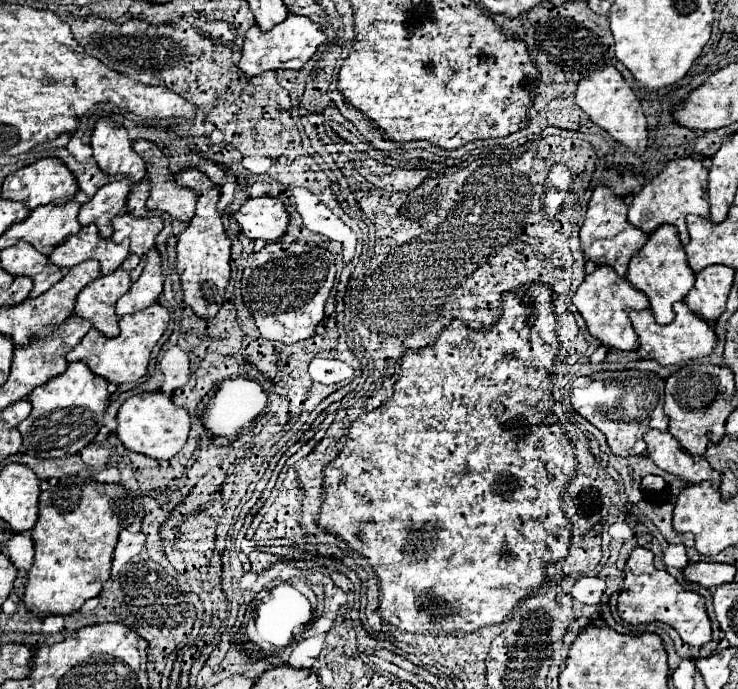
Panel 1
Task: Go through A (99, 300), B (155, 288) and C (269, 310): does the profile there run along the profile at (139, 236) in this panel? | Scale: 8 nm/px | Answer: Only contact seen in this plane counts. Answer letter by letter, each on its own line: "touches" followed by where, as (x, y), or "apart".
A: touches (136, 266)
B: touches (144, 263)
C: apart

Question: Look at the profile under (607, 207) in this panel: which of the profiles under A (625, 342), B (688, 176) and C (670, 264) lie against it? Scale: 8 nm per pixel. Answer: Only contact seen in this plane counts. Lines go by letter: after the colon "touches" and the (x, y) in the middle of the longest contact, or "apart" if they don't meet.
A: touches (612, 268)
B: touches (635, 225)
C: touches (634, 253)

